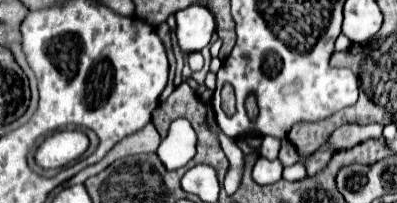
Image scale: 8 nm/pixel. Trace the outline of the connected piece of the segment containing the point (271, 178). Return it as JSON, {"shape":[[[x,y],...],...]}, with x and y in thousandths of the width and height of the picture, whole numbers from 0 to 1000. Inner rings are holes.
{"shape":[[[650,778],[650,798],[640,808],[640,837],[635,837],[635,877],[650,897],[650,906],[690,906],[700,887],[710,887],[710,798],[695,778],[695,788],[675,788],[675,778]]]}

